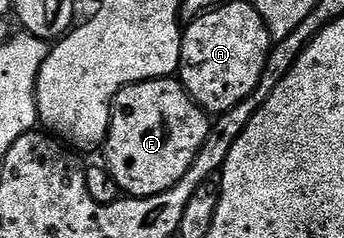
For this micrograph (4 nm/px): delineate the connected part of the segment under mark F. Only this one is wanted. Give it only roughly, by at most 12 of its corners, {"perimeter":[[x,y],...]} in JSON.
{"perimeter":[[180,80],[113,100],[104,168],[122,194],[173,189],[209,134]]}

